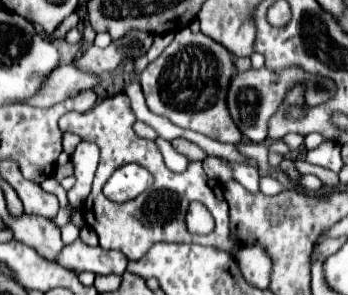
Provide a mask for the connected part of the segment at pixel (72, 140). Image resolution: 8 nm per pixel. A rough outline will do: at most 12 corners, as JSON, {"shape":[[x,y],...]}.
{"shape":[[63,133],[63,151],[72,155],[81,138]]}

